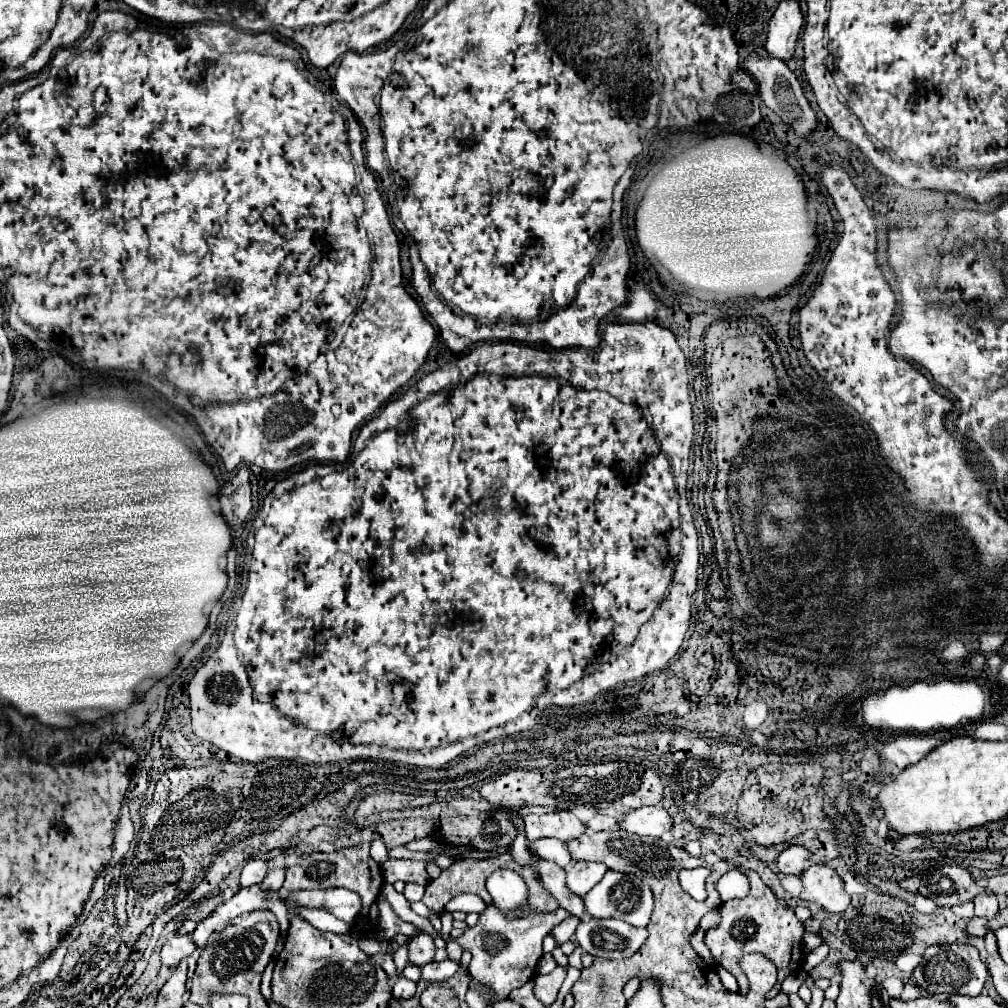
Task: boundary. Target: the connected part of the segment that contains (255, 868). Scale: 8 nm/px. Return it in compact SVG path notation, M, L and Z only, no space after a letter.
M256 859L256 861L248 861L242 869L242 875L240 875L240 885L242 887L250 887L250 885L258 885L264 881L266 877L266 871L268 871L268 863L262 861L262 859Z

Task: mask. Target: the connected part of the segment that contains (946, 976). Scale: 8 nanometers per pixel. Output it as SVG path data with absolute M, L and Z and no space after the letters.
M952 943L952 945L942 945L942 947L928 947L924 951L922 963L924 965L918 965L912 973L916 979L916 985L920 989L936 987L936 993L944 993L944 995L958 993L958 995L976 997L976 995L980 995L980 991L986 983L986 977L988 977L988 969L980 959L978 949L972 945Z

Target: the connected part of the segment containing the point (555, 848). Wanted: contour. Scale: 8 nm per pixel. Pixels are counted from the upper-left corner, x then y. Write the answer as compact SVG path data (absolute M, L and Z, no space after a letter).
M540 839L540 841L534 841L530 847L532 847L532 851L540 853L540 857L550 859L550 861L558 863L560 867L566 867L572 861L566 843L560 839Z

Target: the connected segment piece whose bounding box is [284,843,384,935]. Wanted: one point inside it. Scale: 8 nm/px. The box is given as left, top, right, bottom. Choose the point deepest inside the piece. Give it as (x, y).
(352, 868)

